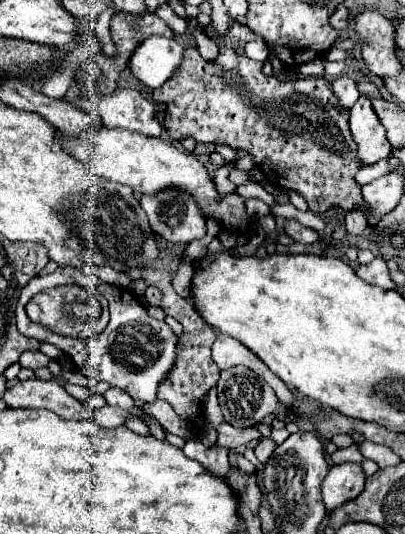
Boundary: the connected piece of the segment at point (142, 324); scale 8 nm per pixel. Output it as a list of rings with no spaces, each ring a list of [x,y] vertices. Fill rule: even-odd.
[[[60,266],[52,274],[36,276],[28,282],[28,286],[24,286],[16,306],[16,326],[20,330],[20,334],[24,334],[28,338],[36,338],[38,342],[50,342],[50,344],[58,347],[65,355],[72,358],[76,368],[82,374],[86,374],[92,382],[108,382],[110,386],[120,388],[126,394],[130,394],[132,398],[142,400],[142,402],[154,402],[156,400],[158,382],[164,380],[164,376],[168,374],[168,370],[176,362],[178,338],[166,322],[150,318],[146,314],[146,310],[132,298],[132,294],[128,290],[118,288],[118,286],[110,286],[110,284],[102,284],[94,276],[86,276],[84,272],[80,272],[78,268],[72,268],[72,266],[64,266],[64,268]],[[88,278],[92,278],[92,280],[86,288],[102,292],[104,298],[110,304],[110,322],[100,336],[86,338],[85,340],[66,338],[66,336],[50,334],[50,332],[46,332],[46,328],[30,322],[30,318],[26,316],[26,302],[34,294],[44,292],[48,288],[66,286],[66,284],[82,286],[82,282],[88,280]]]

